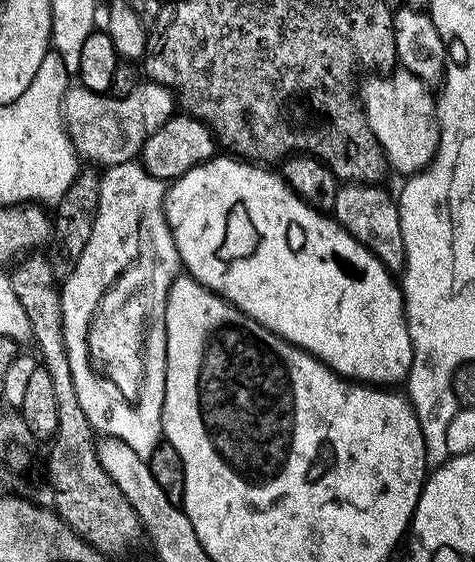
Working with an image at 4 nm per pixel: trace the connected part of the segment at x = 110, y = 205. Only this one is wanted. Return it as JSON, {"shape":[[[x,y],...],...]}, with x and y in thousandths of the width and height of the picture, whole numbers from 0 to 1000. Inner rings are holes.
{"shape":[[[291,288],[251,290],[248,295],[221,301],[211,313],[208,356],[198,379],[202,391],[189,409],[189,431],[177,434],[173,452],[149,472],[141,486],[145,491],[137,498],[133,493],[126,530],[139,630],[147,637],[147,665],[156,665],[156,694],[164,694],[173,737],[181,737],[189,758],[213,778],[236,776],[255,783],[274,794],[274,801],[282,801],[282,808],[305,815],[339,790],[345,774],[341,722],[349,701],[349,587],[320,591],[299,715],[291,726],[278,726],[257,708],[240,708],[232,687],[198,680],[198,669],[185,655],[177,580],[198,534],[206,534],[236,491],[282,456],[295,459],[295,452],[316,452],[320,463],[337,470],[337,484],[375,488],[381,482],[379,454],[345,377],[349,342],[347,326],[307,310]]]}

